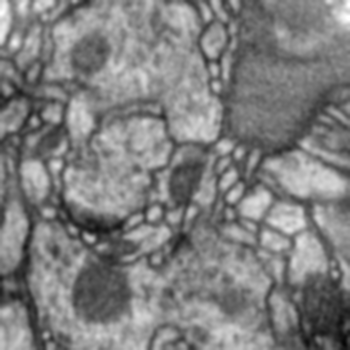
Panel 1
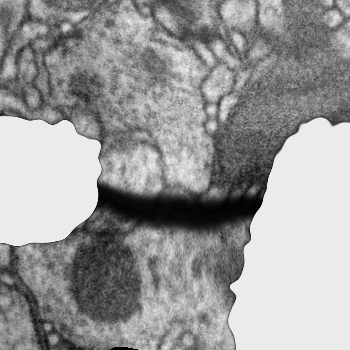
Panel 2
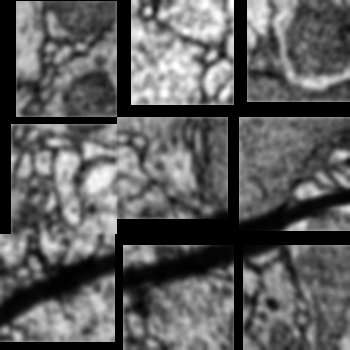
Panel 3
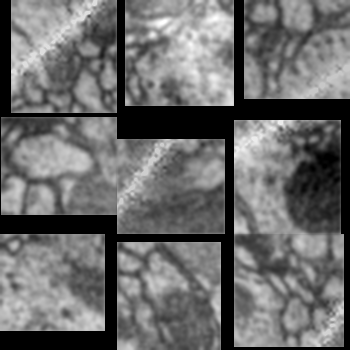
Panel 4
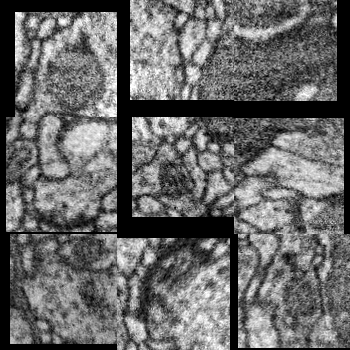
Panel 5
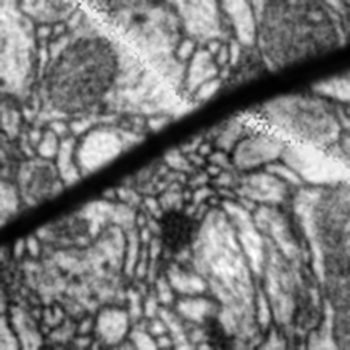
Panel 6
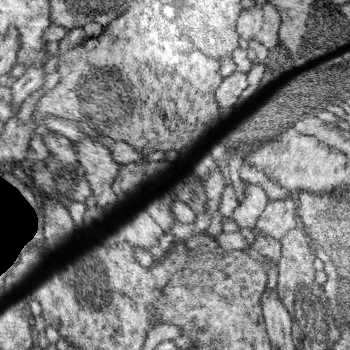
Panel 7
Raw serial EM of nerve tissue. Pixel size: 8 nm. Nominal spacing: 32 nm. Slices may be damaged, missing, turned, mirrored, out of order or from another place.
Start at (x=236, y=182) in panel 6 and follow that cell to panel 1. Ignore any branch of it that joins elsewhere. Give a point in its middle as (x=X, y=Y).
(x=287, y=217)

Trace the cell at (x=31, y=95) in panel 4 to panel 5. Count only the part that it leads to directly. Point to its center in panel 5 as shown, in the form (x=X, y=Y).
(x=148, y=205)

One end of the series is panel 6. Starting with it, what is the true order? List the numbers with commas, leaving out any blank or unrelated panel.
6, 5, 3, 7, 1, 2, 4

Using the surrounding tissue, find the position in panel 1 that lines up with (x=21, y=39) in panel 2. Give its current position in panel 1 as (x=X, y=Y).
(x=31, y=14)

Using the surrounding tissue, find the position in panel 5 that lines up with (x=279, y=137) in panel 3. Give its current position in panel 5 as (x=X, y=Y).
(x=241, y=75)

